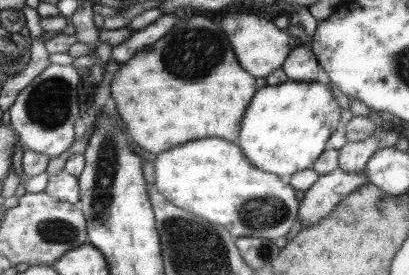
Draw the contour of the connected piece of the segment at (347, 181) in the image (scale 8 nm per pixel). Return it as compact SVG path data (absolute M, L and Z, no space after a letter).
M336 168L319 175L318 180L305 192L300 203L302 228L326 218L334 206L340 204L348 194L368 183L365 173L354 174Z

